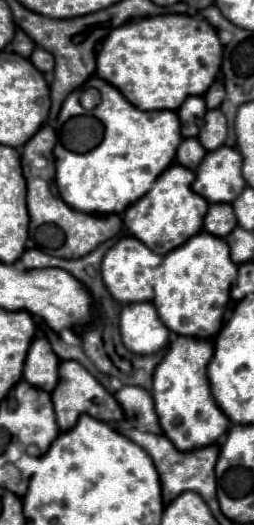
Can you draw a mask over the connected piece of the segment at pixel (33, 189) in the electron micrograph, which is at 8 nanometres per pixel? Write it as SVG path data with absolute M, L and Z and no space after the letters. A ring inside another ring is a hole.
M44 124L26 144L22 152L22 170L28 186L28 214L32 228L38 228L42 224L56 224L64 230L64 244L58 250L52 250L58 258L82 258L90 254L98 244L106 242L108 238L116 236L122 228L122 218L118 214L84 214L74 212L58 194L54 184L54 154L52 150L57 143L57 135L48 124Z

